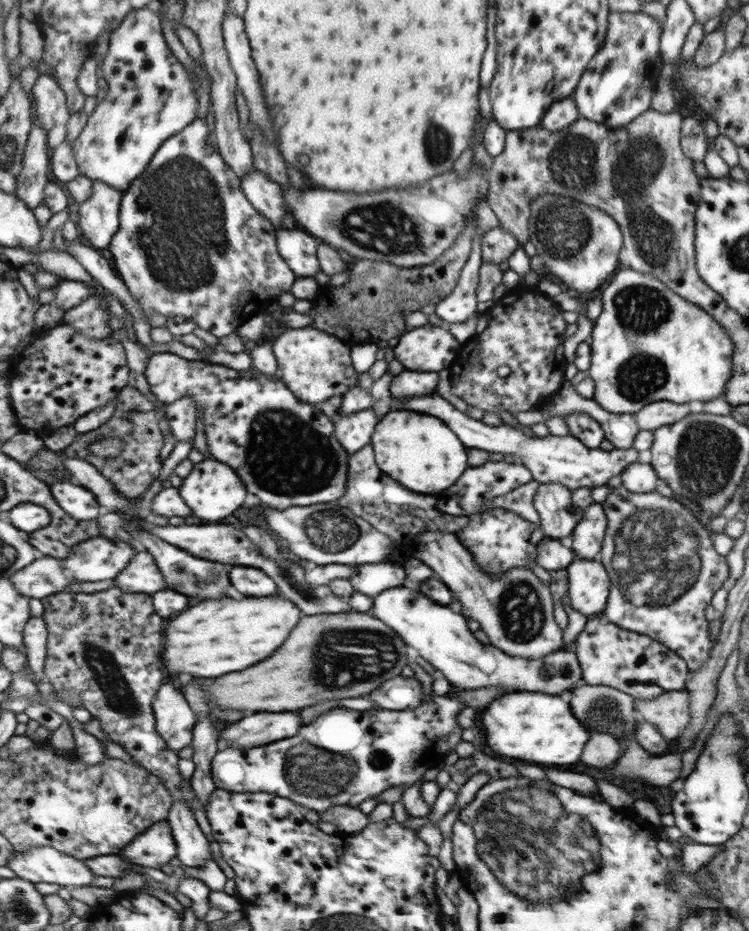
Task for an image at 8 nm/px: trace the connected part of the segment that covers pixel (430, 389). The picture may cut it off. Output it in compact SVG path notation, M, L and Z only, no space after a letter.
M404 369L398 375L393 376L389 388L395 400L435 394L438 388L438 373Z

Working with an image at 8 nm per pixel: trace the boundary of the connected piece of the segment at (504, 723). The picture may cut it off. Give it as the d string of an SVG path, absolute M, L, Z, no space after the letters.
M512 692L492 700L482 714L486 744L500 756L534 764L574 764L588 740L588 730L572 716L570 706L558 696L540 692Z

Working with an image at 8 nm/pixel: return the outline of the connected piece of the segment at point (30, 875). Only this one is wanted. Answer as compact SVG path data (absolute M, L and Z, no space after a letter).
M53 846L19 851L9 862L18 877L32 882L49 882L68 889L90 886L97 874L86 862Z

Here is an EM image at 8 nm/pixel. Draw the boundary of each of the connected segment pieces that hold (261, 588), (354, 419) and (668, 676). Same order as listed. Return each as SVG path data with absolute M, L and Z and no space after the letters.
M238 566L232 572L232 582L246 596L258 596L260 598L260 596L274 596L280 592L276 580L260 568Z
M368 408L352 414L344 414L336 424L340 442L348 449L350 456L370 443L370 436L374 436L376 422L378 420L374 412L370 412Z
M601 615L600 618L589 618L584 630L576 636L575 643L575 654L583 669L582 680L585 683L594 686L612 686L636 699L652 700L655 696L671 690L684 690L686 681L690 677L686 662L670 651L665 644L649 636L624 630L612 624L606 615Z

